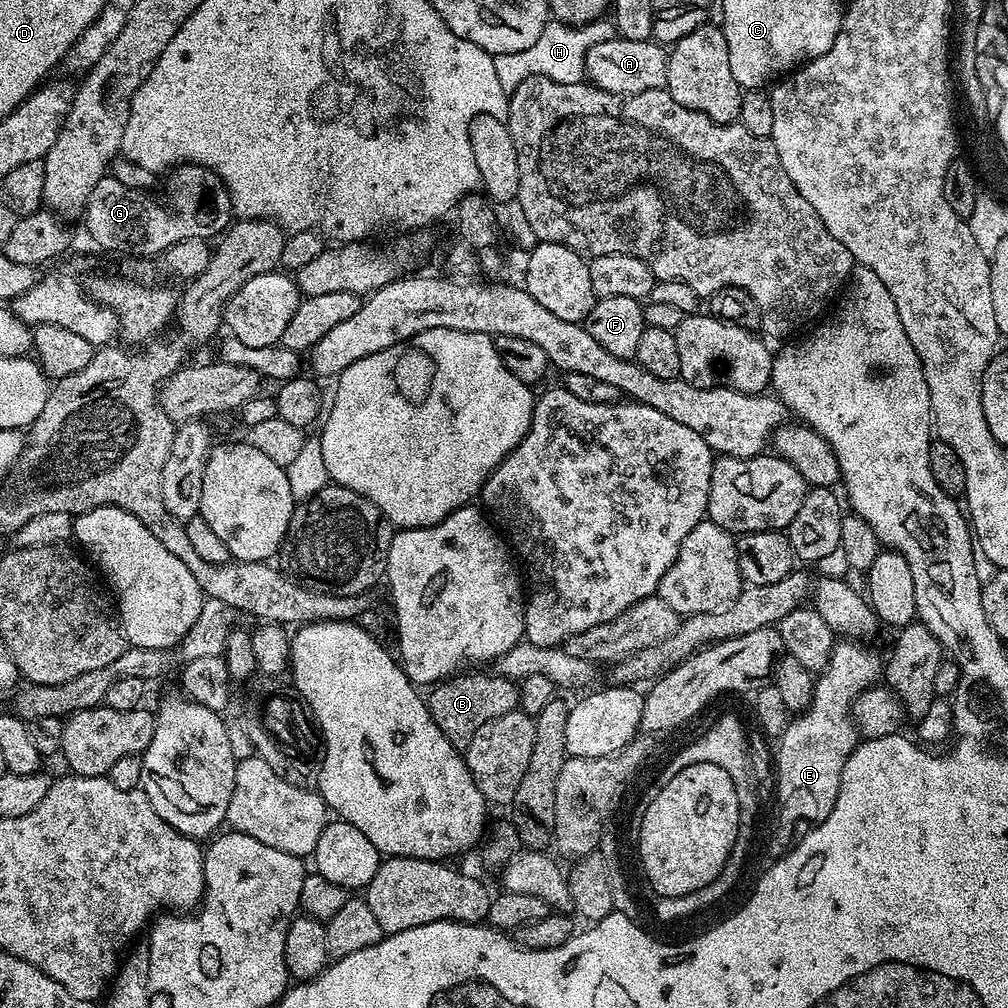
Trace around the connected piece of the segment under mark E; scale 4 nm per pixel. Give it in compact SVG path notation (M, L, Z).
M847 638L833 643L830 662L824 671L815 677L813 696L809 706L803 712L793 715L788 721L786 730L778 737L780 744L776 748L776 796L780 799L780 821L776 824L776 837L772 844L779 850L792 847L794 841L803 836L805 831L828 817L834 810L834 802L838 798L838 790L842 782L842 770L846 766L846 758L856 749L858 729L852 719L852 704L867 688L879 685L885 661L867 643Z

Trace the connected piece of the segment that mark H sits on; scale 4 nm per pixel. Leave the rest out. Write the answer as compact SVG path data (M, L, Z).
M555 18L549 19L547 26L542 30L542 34L538 34L538 39L527 48L527 50L518 50L518 54L498 54L492 58L494 62L494 71L498 74L498 82L502 82L502 90L511 94L515 88L522 86L522 82L526 82L526 78L531 76L541 76L542 78L550 78L554 82L562 82L563 84L578 84L585 79L586 73L584 63L586 62L586 54L598 42L606 42L607 40L617 39L618 33L615 23L611 19L601 18L594 20L590 24L582 24L579 26L569 26Z

